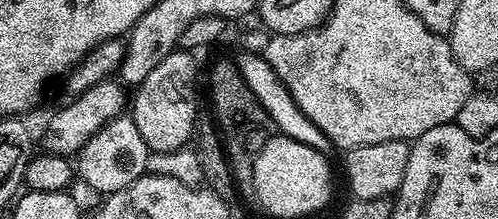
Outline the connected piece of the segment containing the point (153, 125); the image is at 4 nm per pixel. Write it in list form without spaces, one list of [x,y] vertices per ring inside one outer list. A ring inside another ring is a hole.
[[[171,51],[149,75],[135,88],[136,96],[130,99],[130,118],[138,125],[142,141],[146,141],[149,152],[173,151],[189,146],[196,130],[196,59],[190,51]]]

